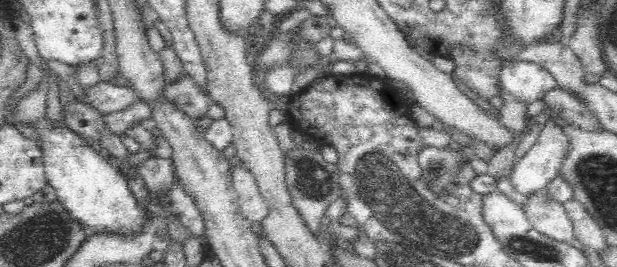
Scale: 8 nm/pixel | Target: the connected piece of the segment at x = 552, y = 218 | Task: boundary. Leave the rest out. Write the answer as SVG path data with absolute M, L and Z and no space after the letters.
M547 186L534 192L526 192L526 200L518 209L524 213L530 227L547 238L571 243L575 238L574 226L563 202L560 202Z

